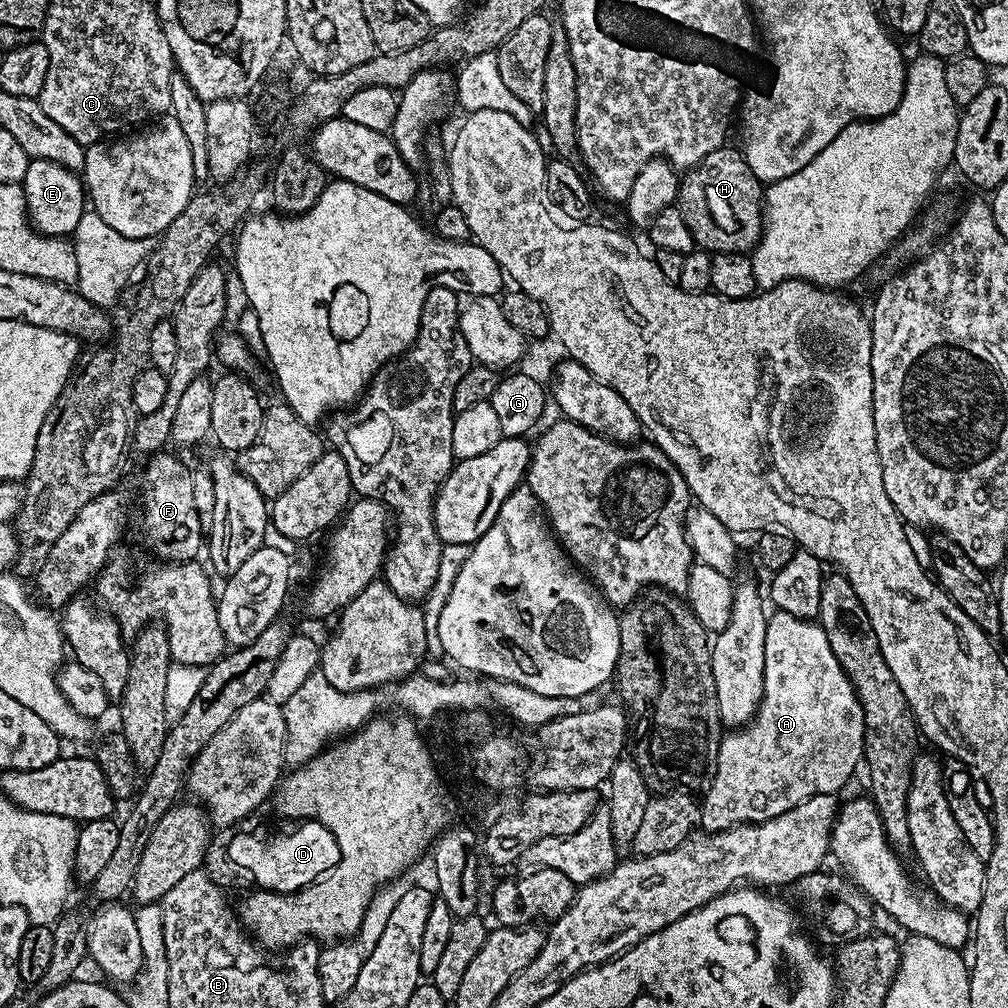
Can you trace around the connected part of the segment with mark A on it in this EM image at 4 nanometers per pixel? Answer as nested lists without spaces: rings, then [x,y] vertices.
[[[779,610],[773,611],[768,618],[766,626],[766,654],[764,655],[764,689],[758,710],[752,715],[747,724],[728,730],[720,737],[718,750],[718,766],[714,778],[710,782],[707,792],[703,793],[699,801],[700,823],[699,827],[705,832],[721,832],[735,824],[760,824],[764,820],[774,818],[794,806],[798,806],[806,798],[818,794],[827,796],[839,793],[839,788],[861,767],[864,759],[864,715],[862,706],[856,697],[854,686],[848,675],[842,670],[838,658],[834,658],[834,650],[830,650],[830,642],[826,642],[826,634],[820,629],[819,623],[794,618],[794,614],[786,614]]]

